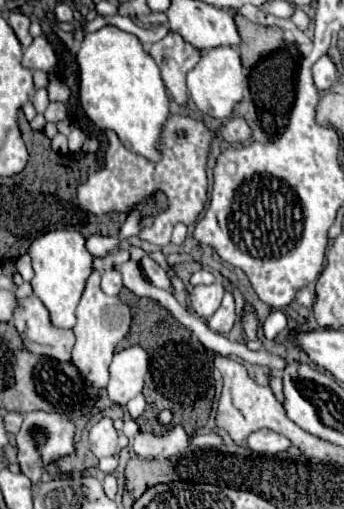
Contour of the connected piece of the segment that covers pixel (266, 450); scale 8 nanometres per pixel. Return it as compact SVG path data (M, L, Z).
M256 431L248 437L248 447L256 453L264 453L264 455L274 455L280 451L286 451L290 447L288 439L284 439L282 435L274 433L274 431Z

